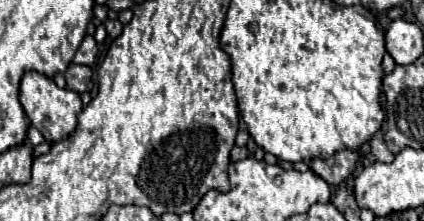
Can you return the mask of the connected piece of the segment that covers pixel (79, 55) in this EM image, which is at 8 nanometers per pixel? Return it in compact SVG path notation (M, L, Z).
M86 35L82 45L78 47L76 55L74 55L74 63L80 65L93 65L96 62L98 54L97 42L94 41L92 35Z

